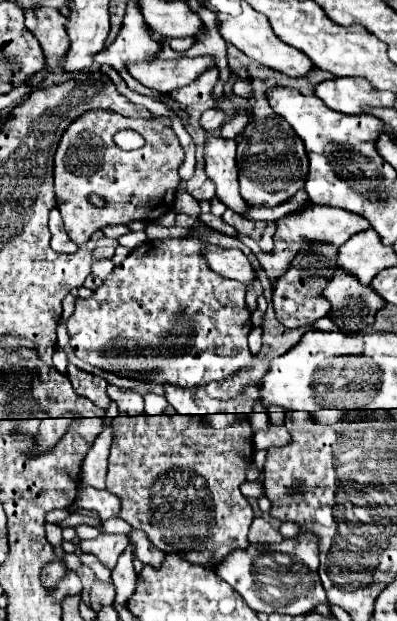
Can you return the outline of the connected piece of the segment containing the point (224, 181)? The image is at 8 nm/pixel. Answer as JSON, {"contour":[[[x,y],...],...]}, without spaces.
{"contour":[[[207,138],[205,144],[205,172],[207,178],[215,184],[215,196],[233,212],[239,216],[245,216],[249,212],[249,204],[245,204],[245,198],[239,192],[239,180],[237,180],[237,158],[235,158],[235,140],[223,140]]]}

